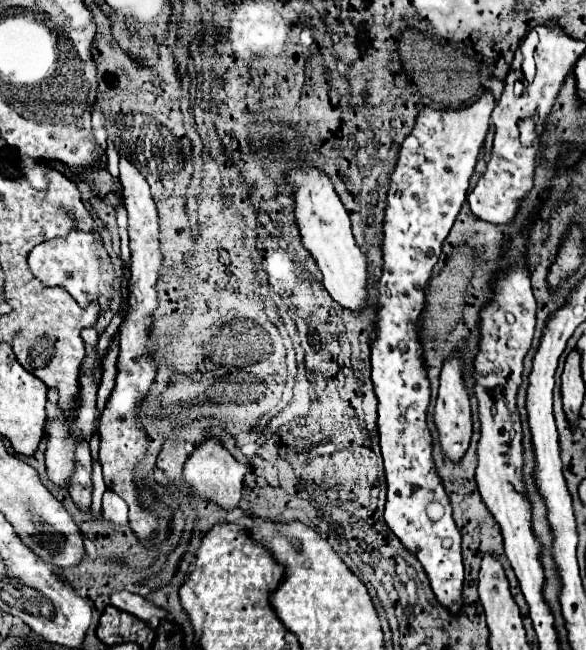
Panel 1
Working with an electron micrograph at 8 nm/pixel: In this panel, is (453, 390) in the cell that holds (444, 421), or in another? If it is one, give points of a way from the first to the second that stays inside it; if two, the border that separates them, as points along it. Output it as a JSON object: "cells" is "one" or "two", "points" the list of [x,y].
{"cells":"one","points":[[451,406]]}

